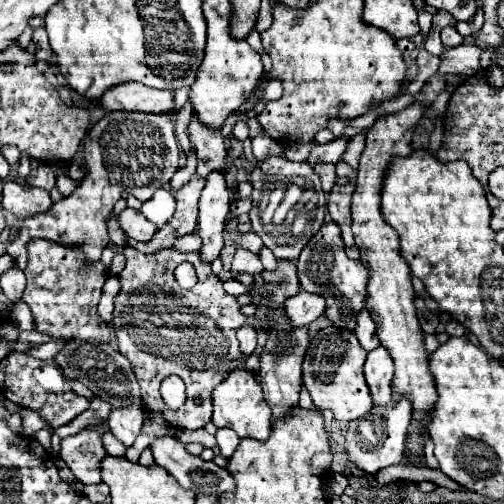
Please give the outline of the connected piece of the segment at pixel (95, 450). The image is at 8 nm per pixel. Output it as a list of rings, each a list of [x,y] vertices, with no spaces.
[[[85,428],[75,436],[63,438],[59,456],[81,484],[101,484],[101,460],[107,456],[101,436]]]

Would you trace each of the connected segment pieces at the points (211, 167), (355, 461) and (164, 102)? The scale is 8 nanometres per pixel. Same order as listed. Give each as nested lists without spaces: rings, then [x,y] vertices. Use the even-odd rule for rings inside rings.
[[[195,116],[191,118],[189,124],[189,138],[197,148],[197,174],[199,176],[209,176],[211,172],[221,172],[223,176],[227,174],[227,146],[225,138],[221,136],[221,130],[209,132],[209,128],[201,126]]]
[[[397,400],[387,404],[385,408],[371,408],[369,416],[363,416],[361,420],[351,422],[345,434],[345,454],[349,462],[365,474],[377,474],[385,466],[399,464],[403,460],[405,432],[409,426],[411,412],[413,410],[409,408],[407,400]]]
[[[139,82],[119,84],[101,98],[105,110],[127,110],[127,112],[147,112],[147,114],[165,114],[175,112],[173,92],[147,88]]]

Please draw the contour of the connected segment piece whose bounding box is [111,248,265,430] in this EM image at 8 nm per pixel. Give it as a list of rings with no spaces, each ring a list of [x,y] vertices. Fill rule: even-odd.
[[[125,248],[125,268],[119,274],[121,292],[115,300],[113,312],[113,330],[119,340],[119,352],[129,358],[133,372],[141,386],[143,404],[147,410],[165,410],[165,402],[159,394],[159,384],[169,374],[181,376],[187,386],[185,406],[179,410],[167,408],[165,420],[175,428],[199,430],[211,420],[211,392],[213,386],[225,380],[235,368],[259,372],[259,358],[263,352],[265,336],[259,338],[259,346],[253,356],[239,352],[235,330],[245,322],[251,322],[241,312],[241,304],[235,296],[229,296],[223,290],[223,282],[211,272],[209,264],[201,264],[197,252],[177,252],[171,248],[143,254],[135,248]],[[181,262],[195,266],[197,284],[189,290],[181,288],[175,280],[175,268]],[[127,296],[133,296],[133,302],[127,302]],[[159,328],[163,328],[163,340],[159,338]],[[201,394],[203,404],[195,404],[193,396]]]

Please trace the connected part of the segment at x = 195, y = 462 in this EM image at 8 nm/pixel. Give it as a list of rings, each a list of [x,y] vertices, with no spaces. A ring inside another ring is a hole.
[[[161,436],[161,438],[155,438],[151,444],[149,444],[151,452],[153,452],[153,458],[155,458],[155,464],[165,468],[183,488],[189,488],[197,494],[223,494],[223,492],[233,492],[233,476],[225,470],[225,468],[219,468],[217,464],[211,464],[211,462],[205,462],[201,456],[193,456],[185,450],[185,444],[179,442],[177,438],[173,436]]]

